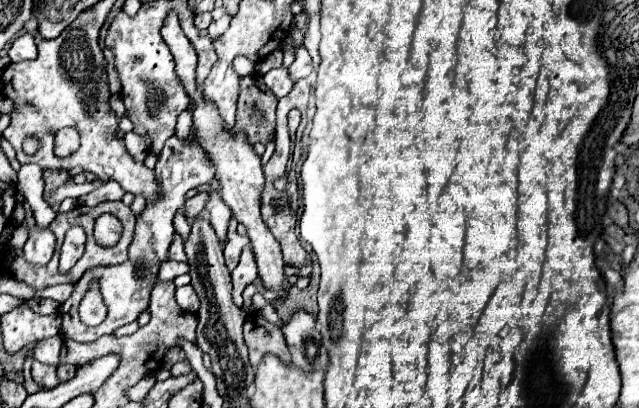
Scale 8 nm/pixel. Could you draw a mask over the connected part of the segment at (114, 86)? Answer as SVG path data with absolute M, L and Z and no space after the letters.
M105 48L103 50L105 60L106 60L106 74L108 77L108 85L111 94L120 94L121 92L121 82L118 78L118 74L115 71L115 65L114 65L114 55L112 54L112 51L108 48Z

